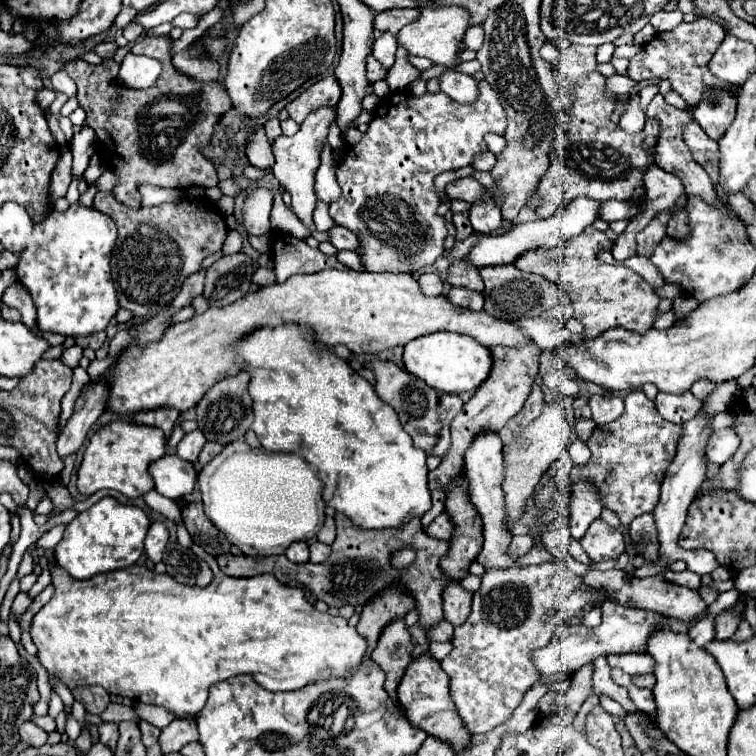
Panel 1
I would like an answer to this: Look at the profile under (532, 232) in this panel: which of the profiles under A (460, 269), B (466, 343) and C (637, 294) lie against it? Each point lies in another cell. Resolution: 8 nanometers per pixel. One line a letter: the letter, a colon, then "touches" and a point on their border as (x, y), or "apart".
A: touches (472, 263)
B: apart
C: touches (529, 250)

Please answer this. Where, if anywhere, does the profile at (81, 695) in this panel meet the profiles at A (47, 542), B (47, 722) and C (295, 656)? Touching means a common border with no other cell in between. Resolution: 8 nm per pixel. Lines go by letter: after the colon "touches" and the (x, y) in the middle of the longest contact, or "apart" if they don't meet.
A: apart
B: apart
C: touches (94, 685)

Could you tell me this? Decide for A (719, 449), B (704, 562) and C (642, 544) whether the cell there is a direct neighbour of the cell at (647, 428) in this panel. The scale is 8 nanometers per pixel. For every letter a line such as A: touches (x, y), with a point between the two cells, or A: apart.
A: apart
B: touches (668, 469)
C: touches (639, 516)

